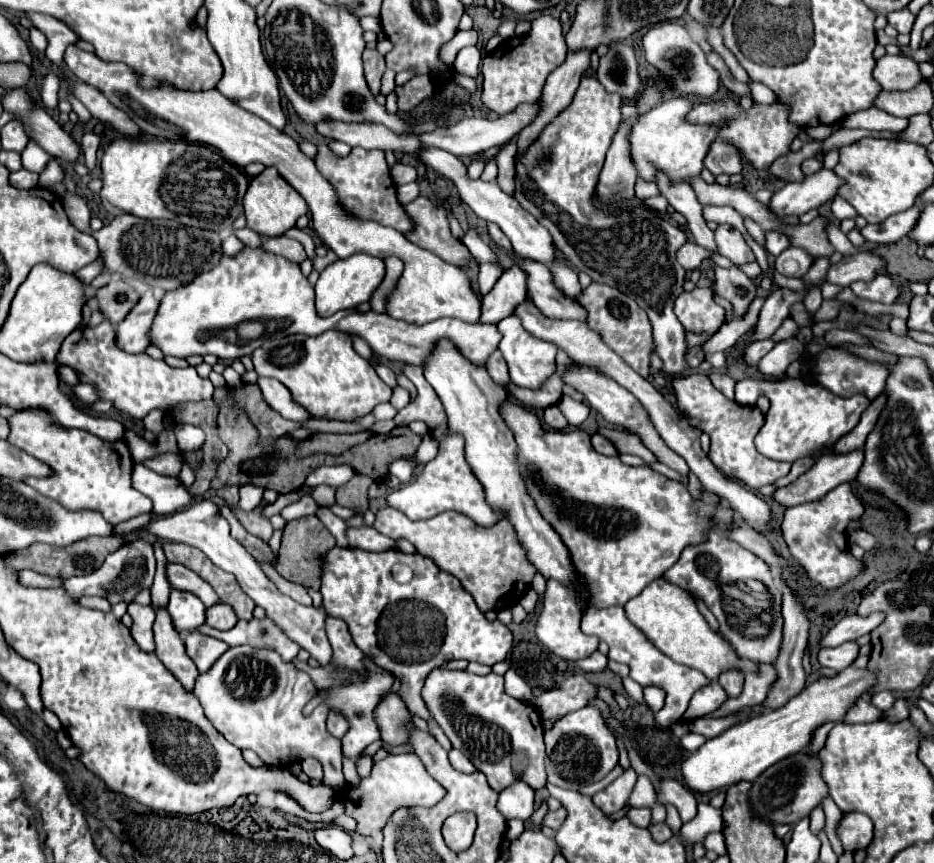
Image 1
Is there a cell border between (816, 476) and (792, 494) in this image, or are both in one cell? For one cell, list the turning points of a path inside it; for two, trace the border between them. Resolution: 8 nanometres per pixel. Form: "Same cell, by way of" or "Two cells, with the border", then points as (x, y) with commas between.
Same cell, by way of (803, 481)

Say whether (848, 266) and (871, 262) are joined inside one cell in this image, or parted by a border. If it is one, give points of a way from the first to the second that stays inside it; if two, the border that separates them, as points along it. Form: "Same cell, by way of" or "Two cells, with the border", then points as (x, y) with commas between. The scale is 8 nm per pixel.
Same cell, by way of (860, 263)

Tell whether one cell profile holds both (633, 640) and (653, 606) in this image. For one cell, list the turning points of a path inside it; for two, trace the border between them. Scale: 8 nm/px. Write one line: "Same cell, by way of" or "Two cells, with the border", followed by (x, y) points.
Two cells, with the border (623, 608), (630, 624), (639, 629), (661, 653), (670, 657), (675, 663), (697, 669), (697, 671), (700, 671), (705, 676)

